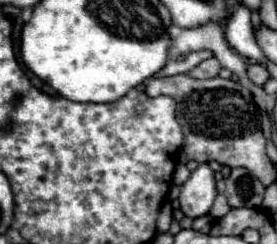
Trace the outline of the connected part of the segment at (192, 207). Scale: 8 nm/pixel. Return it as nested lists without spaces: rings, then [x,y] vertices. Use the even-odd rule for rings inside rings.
[[[199,164],[195,172],[191,172],[191,178],[181,186],[181,210],[189,218],[199,218],[209,214],[213,200],[217,196],[213,170],[209,164]]]

